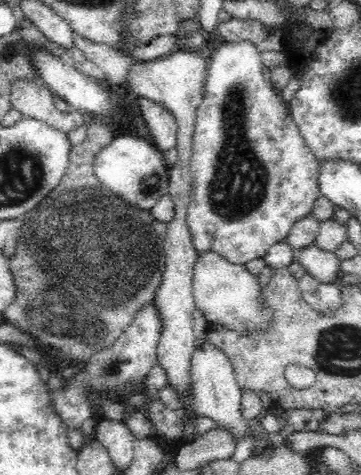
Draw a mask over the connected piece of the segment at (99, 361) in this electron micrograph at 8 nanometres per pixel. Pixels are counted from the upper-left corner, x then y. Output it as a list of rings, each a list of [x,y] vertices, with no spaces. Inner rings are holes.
[[[156,303],[146,305],[140,313],[134,315],[130,327],[124,331],[124,335],[118,337],[118,341],[92,355],[88,361],[84,361],[84,367],[78,367],[78,373],[74,373],[68,381],[64,379],[60,389],[48,389],[54,411],[60,415],[60,419],[64,421],[64,425],[68,427],[68,431],[76,431],[82,429],[82,425],[88,419],[104,419],[100,405],[96,405],[90,395],[100,397],[100,399],[110,399],[110,401],[120,401],[128,391],[132,391],[130,385],[142,381],[144,377],[148,377],[150,369],[158,363],[156,351],[158,351],[158,343],[160,343],[160,335],[162,335],[162,319],[158,315]],[[128,385],[128,391],[124,391],[120,395],[120,389]]]

